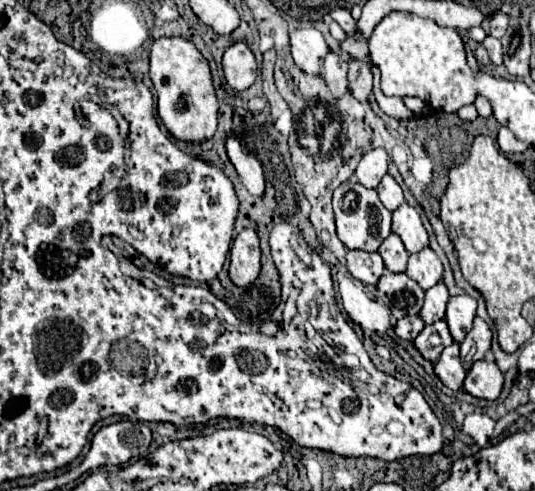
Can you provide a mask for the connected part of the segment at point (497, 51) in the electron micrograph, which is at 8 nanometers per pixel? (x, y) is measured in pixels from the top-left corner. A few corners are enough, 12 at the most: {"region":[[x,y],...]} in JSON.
{"region":[[487,36],[483,46],[489,50],[495,66],[503,64],[503,46],[497,38]]}

